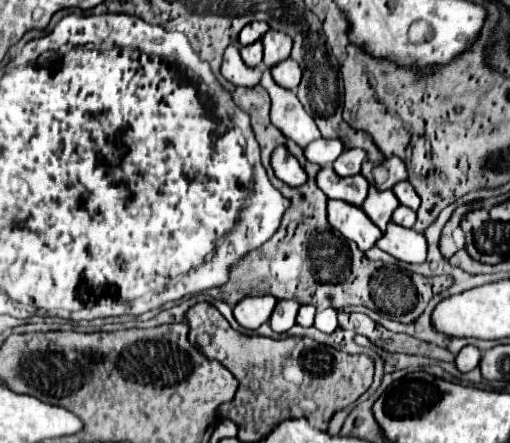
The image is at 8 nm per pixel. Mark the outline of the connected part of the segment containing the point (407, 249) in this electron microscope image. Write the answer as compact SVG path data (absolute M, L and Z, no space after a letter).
M395 222L387 226L387 232L377 242L381 250L391 254L397 260L409 262L409 264L423 264L427 260L427 240L423 234L403 228Z

